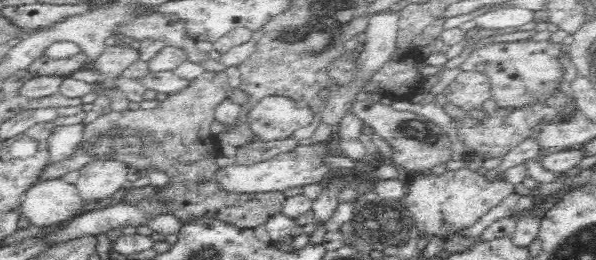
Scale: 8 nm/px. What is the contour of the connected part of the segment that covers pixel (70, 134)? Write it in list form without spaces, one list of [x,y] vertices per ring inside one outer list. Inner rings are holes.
[[[76,122],[74,125],[62,125],[53,131],[49,137],[49,156],[50,163],[56,163],[71,158],[79,148],[82,141],[84,125]]]

